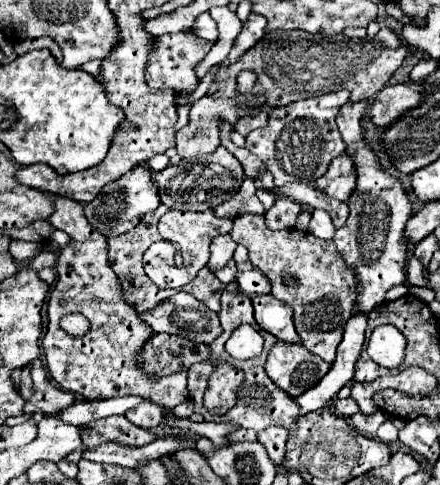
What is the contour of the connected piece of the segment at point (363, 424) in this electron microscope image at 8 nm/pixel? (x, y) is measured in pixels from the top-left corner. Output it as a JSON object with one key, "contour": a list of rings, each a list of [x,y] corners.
{"contour":[[[378,410],[378,412],[370,414],[370,416],[364,416],[362,412],[358,412],[358,414],[354,414],[350,420],[352,420],[352,426],[354,426],[356,432],[360,432],[360,434],[372,438],[372,436],[376,436],[378,426],[380,426],[386,418],[390,418],[390,416],[386,416],[384,412]]]}

